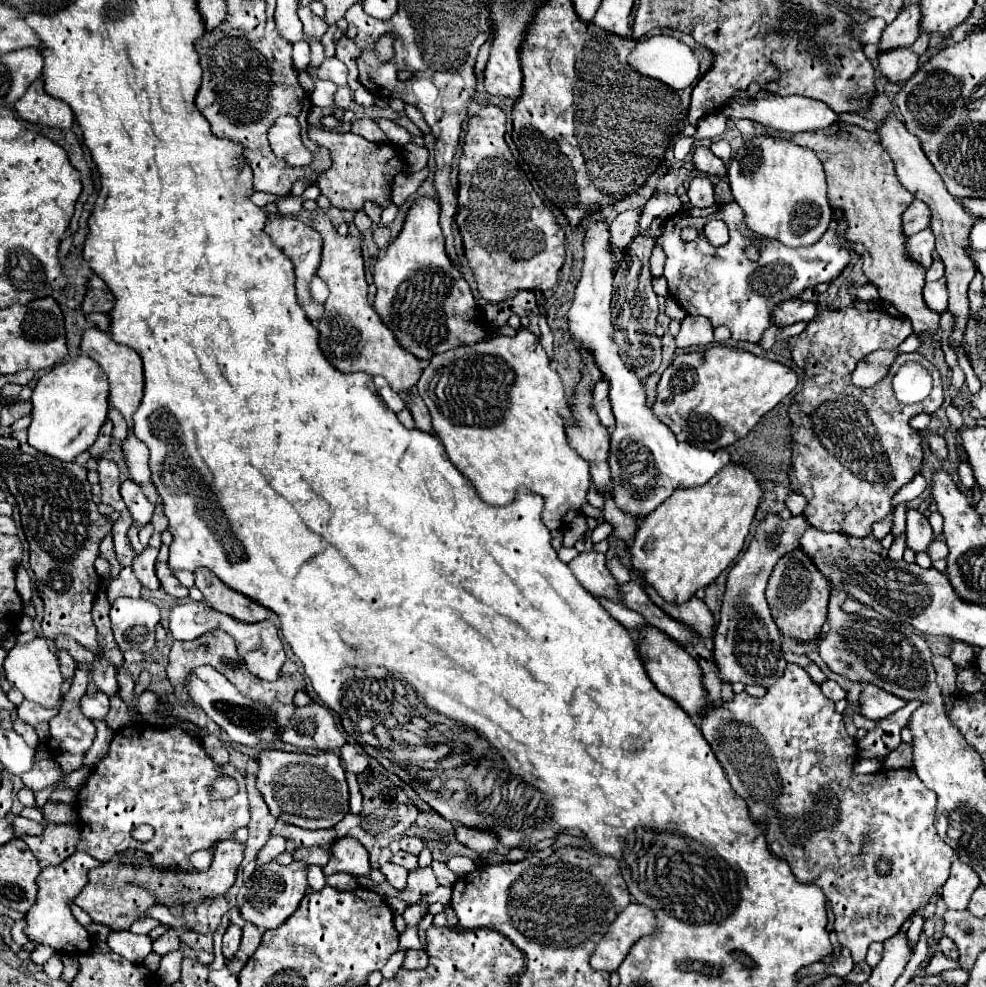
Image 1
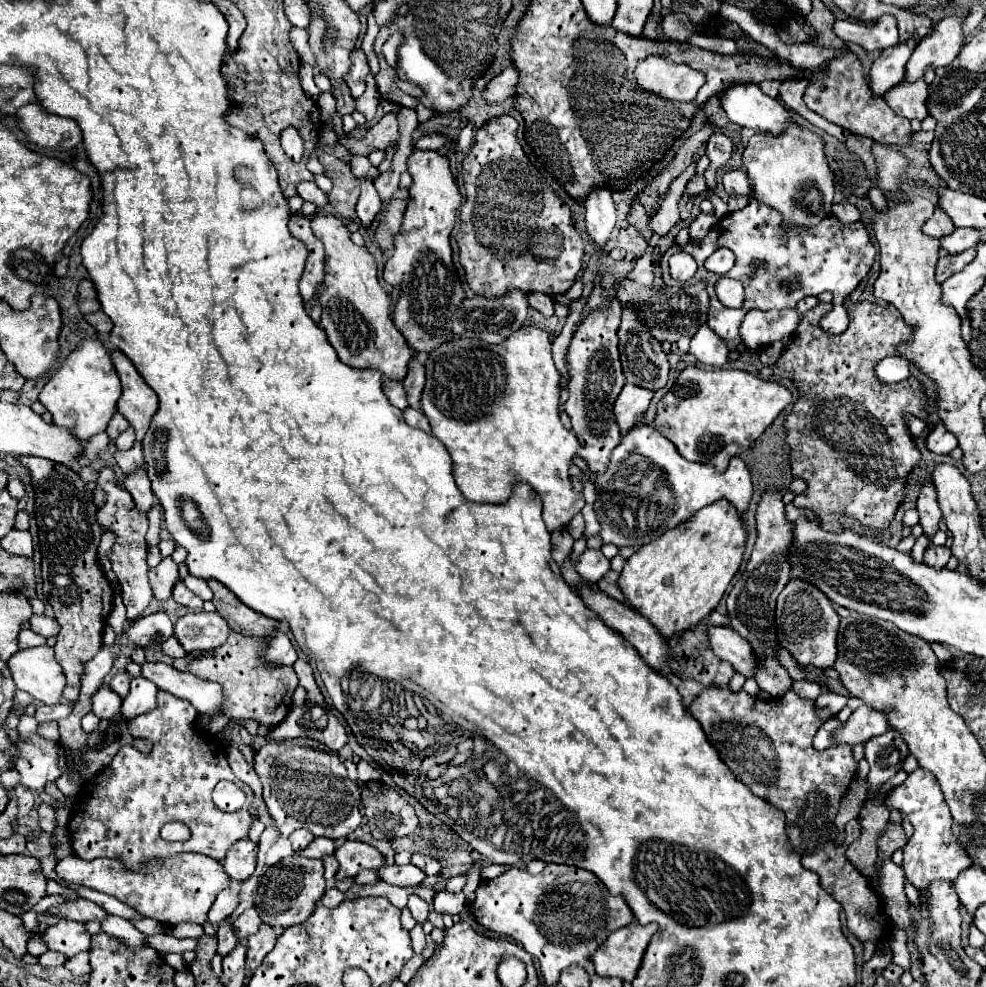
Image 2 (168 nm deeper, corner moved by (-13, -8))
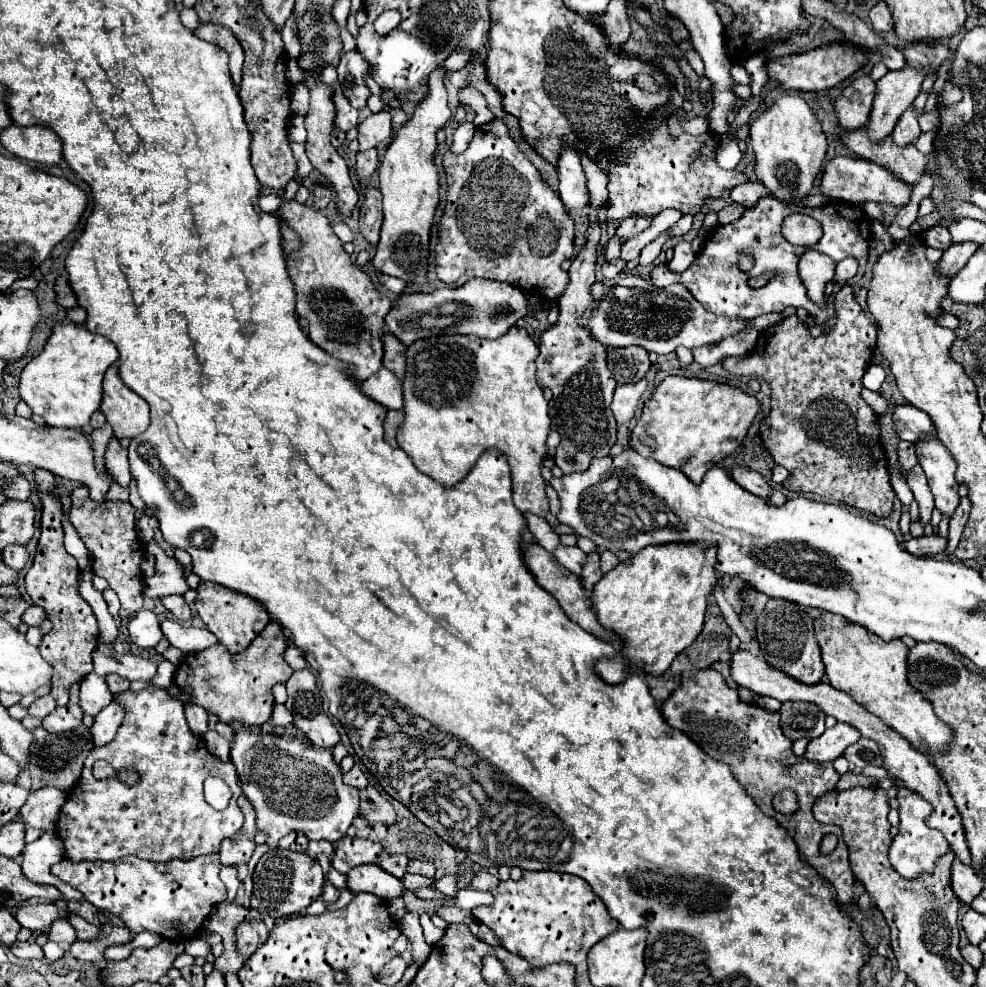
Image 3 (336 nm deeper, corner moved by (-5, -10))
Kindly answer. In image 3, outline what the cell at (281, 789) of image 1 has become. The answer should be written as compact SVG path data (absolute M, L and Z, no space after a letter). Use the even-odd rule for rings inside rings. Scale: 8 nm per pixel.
M236 733L232 743L232 763L238 769L238 777L242 779L242 791L248 801L254 805L256 811L256 827L260 833L266 835L266 843L270 847L278 845L278 839L284 837L288 831L302 831L308 839L326 839L338 841L344 837L346 829L350 827L352 819L358 815L358 789L342 783L340 767L334 763L330 751L282 751L276 749L280 745L270 743L262 751L262 741L248 741L250 733Z

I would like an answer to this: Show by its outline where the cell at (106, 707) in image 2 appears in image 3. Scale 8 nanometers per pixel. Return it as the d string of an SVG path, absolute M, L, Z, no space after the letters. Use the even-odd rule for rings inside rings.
M88 673L82 681L80 681L80 707L86 715L98 715L98 711L102 711L106 705L112 703L112 693L106 687L104 677Z

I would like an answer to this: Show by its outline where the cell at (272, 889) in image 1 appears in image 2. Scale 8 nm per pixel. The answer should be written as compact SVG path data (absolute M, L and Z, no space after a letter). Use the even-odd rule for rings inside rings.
M298 853L282 859L274 867L270 867L262 877L258 885L258 895L254 899L258 915L264 923L276 927L292 927L300 921L306 921L310 913L314 911L316 903L326 891L326 879L324 879L324 867L320 859L308 859Z

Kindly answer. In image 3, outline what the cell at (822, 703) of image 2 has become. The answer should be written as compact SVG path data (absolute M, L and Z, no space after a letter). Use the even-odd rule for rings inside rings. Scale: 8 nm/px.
M786 701L786 703L782 703L782 707L780 707L780 727L782 727L784 735L788 735L792 741L802 739L802 737L814 739L814 737L822 735L822 733L824 733L824 717L826 717L826 715L824 715L818 707L814 707L814 703Z

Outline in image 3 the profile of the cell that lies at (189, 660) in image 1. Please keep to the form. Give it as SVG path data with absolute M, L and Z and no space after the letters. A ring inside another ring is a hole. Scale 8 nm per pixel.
M268 623L266 629L238 655L226 651L222 643L216 643L200 653L184 655L176 665L174 685L188 695L188 705L204 707L208 713L216 715L222 723L242 723L246 727L264 725L274 707L272 687L276 683L286 683L292 675L292 667L284 661L286 637L278 623Z

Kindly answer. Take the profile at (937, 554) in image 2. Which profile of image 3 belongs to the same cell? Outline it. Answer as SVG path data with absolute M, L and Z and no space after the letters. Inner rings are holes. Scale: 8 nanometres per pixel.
M940 535L910 539L906 543L906 551L914 553L918 557L936 557L936 555L944 553L944 549L946 549L946 539L942 539Z

